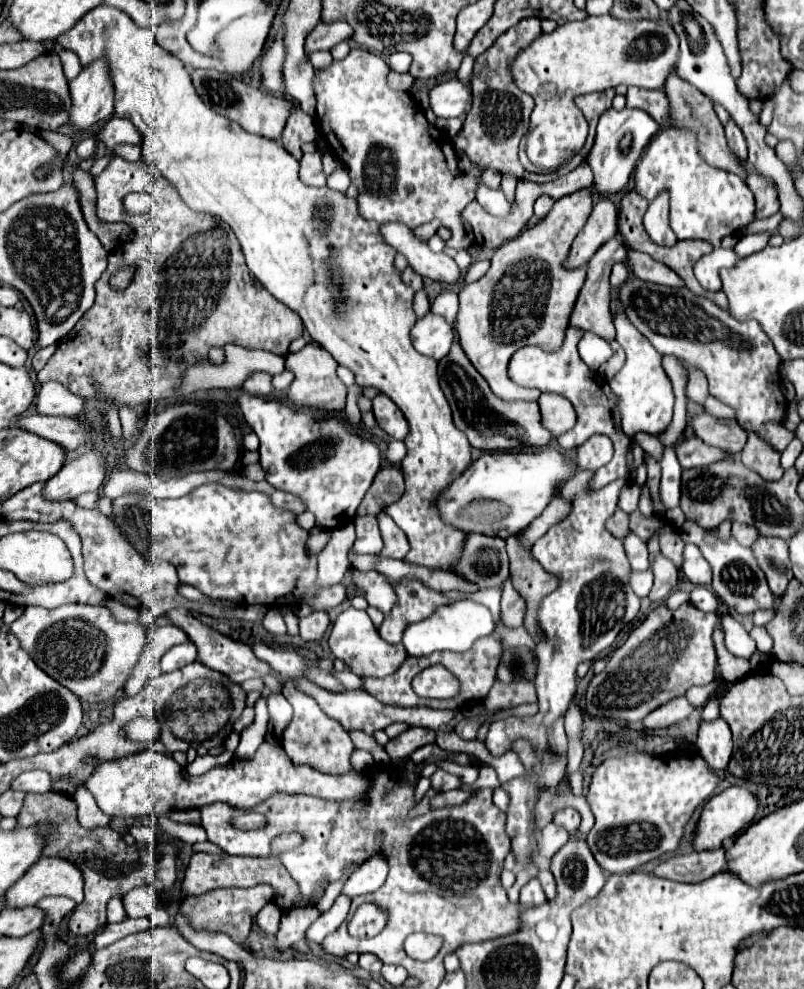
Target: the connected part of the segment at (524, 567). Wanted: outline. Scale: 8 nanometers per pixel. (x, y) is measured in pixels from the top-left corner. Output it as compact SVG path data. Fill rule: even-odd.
M511 535L507 537L507 553L509 553L509 559L511 559L511 579L513 579L513 585L515 589L523 595L523 599L527 601L527 615L525 615L525 629L531 633L531 637L541 637L537 635L537 607L541 605L541 599L545 595L549 595L551 591L557 589L557 579L543 571L543 567L537 563L537 559L533 559L531 551L529 549L523 549L517 535Z

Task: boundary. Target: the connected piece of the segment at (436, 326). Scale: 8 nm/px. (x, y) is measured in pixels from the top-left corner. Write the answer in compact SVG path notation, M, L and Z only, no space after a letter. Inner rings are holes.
M427 313L425 317L417 319L417 323L411 329L413 347L439 361L443 359L453 343L453 325L447 323L443 317L437 317L435 313Z

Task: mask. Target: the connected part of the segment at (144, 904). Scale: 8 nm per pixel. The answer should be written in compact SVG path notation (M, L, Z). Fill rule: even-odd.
M153 885L135 887L123 895L123 907L129 917L151 917L151 913L157 909L157 903L159 895Z

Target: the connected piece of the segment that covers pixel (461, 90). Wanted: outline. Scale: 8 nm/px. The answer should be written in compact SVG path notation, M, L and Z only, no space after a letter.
M447 79L429 91L429 103L437 117L465 117L469 91L459 79Z

